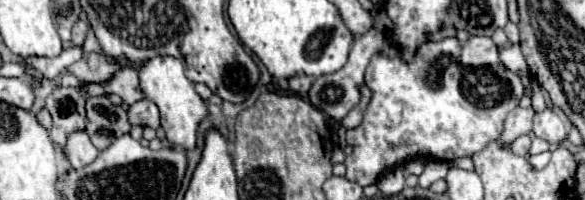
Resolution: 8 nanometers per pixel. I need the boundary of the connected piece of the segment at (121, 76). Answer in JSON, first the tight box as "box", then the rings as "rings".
{"box":[103,67,143,105],"rings":[[[121,67],[119,71],[115,71],[115,77],[111,77],[111,81],[107,81],[107,85],[103,85],[105,93],[115,93],[123,99],[123,103],[133,105],[135,101],[143,99],[143,93],[139,89],[139,75],[135,67]]]}

